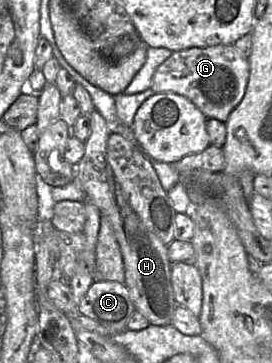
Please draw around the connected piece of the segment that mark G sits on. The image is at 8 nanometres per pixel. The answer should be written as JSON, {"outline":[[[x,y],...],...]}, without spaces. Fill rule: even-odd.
{"outline":[[[233,44],[214,45],[206,48],[189,48],[173,52],[157,67],[152,77],[151,89],[154,93],[176,93],[188,98],[207,119],[217,119],[226,123],[230,113],[244,97],[249,78],[248,57]]]}

